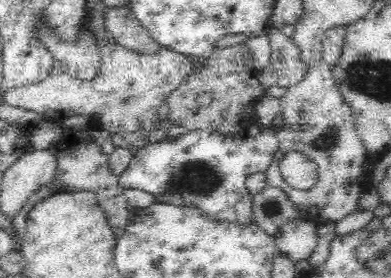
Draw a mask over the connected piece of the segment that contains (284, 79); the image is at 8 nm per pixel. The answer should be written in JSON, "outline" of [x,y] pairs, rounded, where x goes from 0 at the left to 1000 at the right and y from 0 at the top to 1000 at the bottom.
{"outline":[[[688,108],[693,129],[691,237],[711,270],[714,313],[744,313],[780,284],[783,227],[770,212],[770,180],[747,137],[734,133],[719,108]]]}

